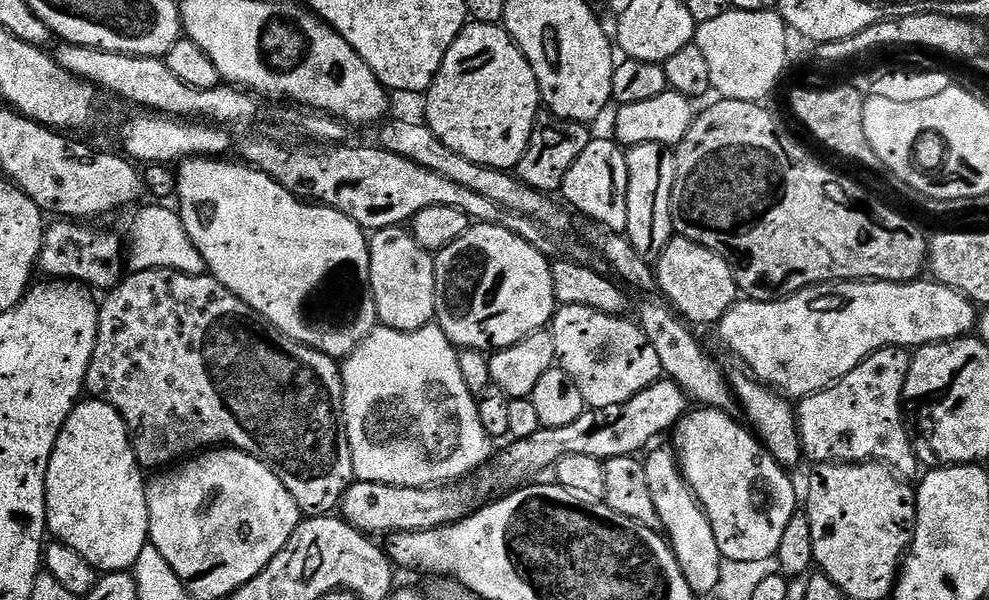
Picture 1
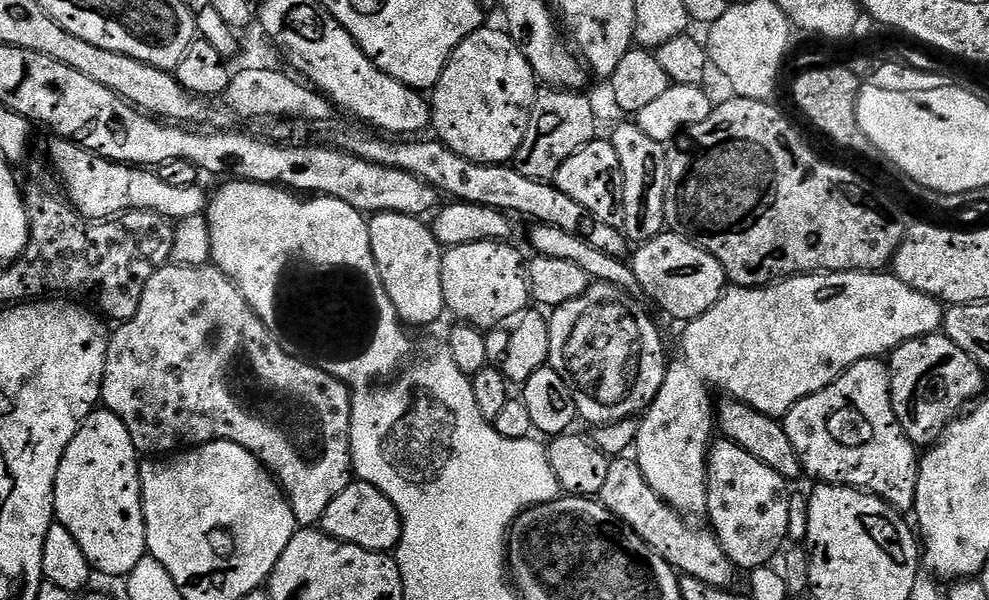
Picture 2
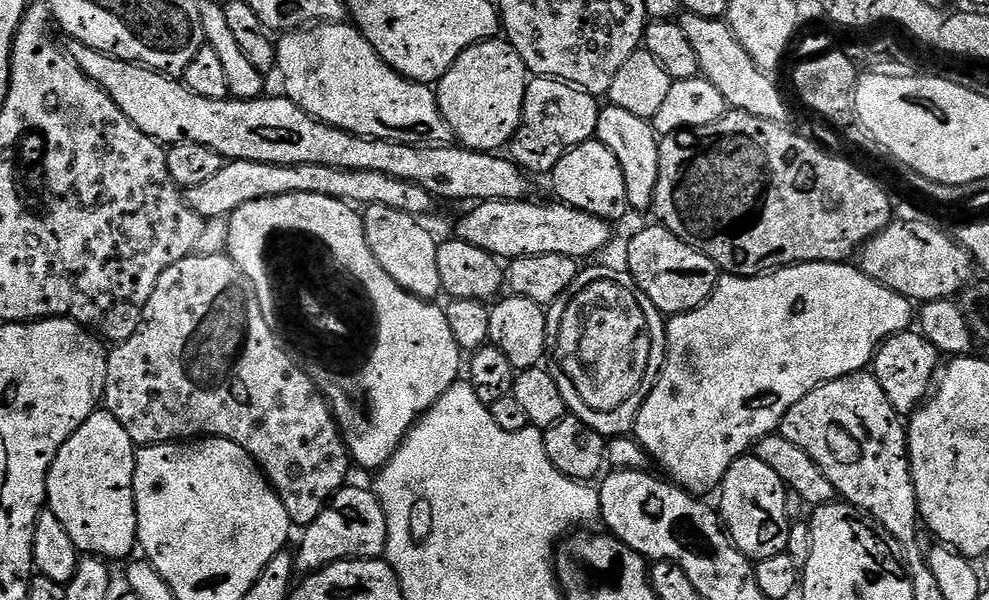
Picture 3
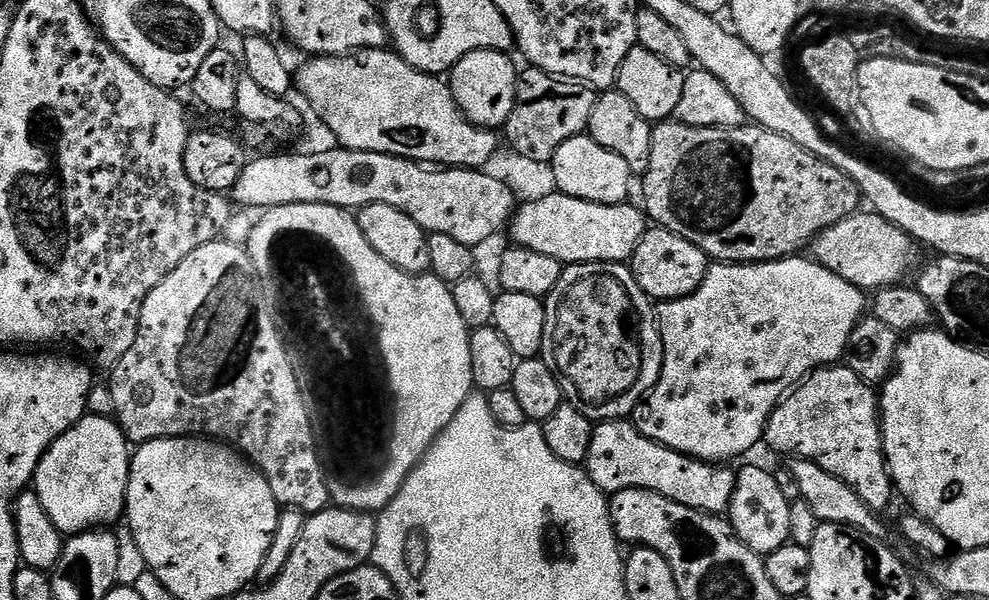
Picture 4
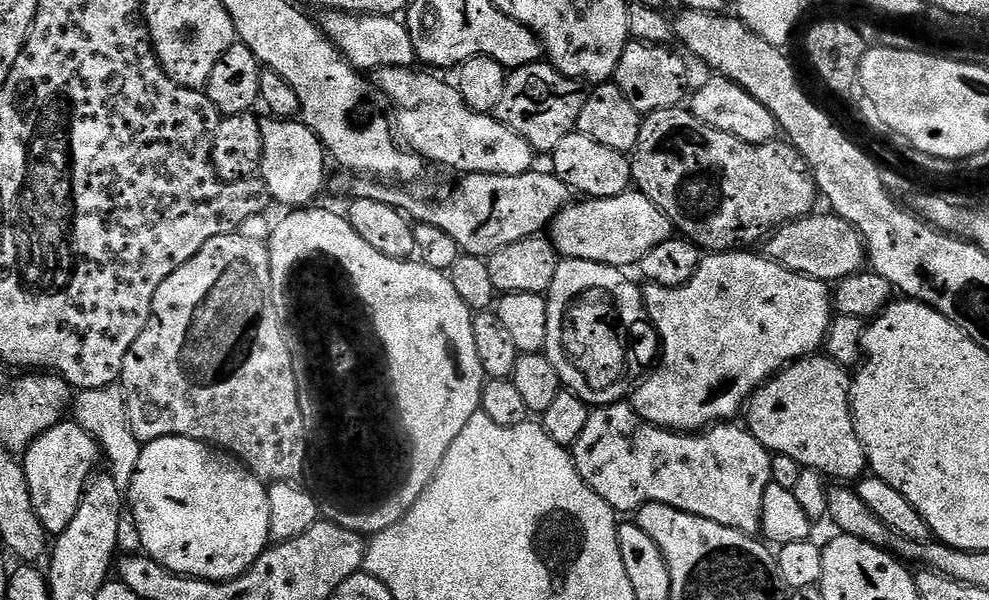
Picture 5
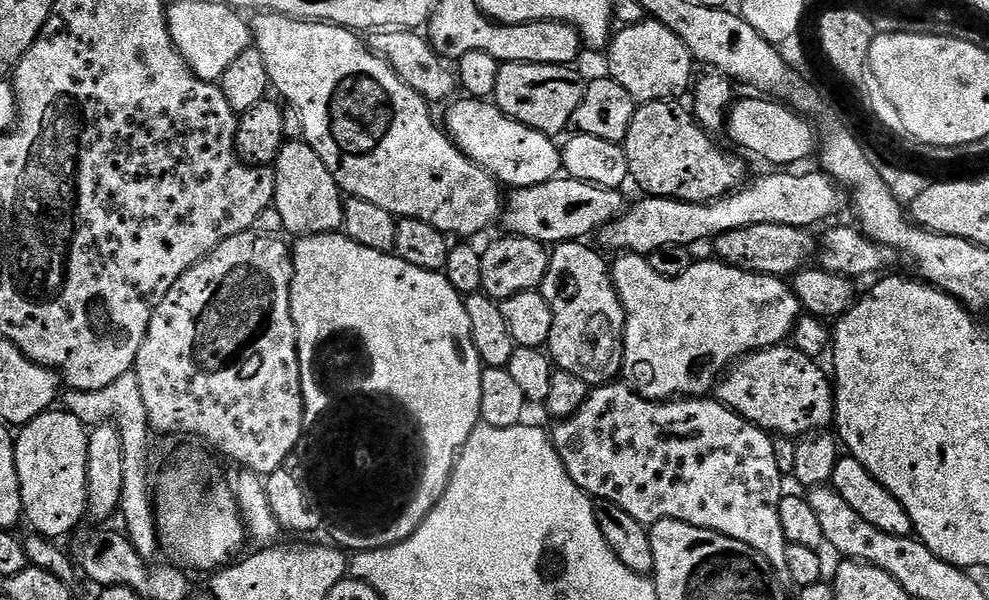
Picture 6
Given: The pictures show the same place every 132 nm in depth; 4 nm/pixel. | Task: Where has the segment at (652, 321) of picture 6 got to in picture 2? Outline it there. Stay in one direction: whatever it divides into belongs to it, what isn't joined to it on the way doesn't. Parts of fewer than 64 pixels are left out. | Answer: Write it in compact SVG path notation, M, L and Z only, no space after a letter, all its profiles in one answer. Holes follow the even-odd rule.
M884 270L878 272L817 272L806 276L789 276L763 288L729 287L720 295L718 302L714 302L714 306L710 306L710 310L706 310L706 314L687 321L683 325L684 333L680 336L680 357L669 363L668 373L664 376L658 394L652 399L651 404L648 405L639 421L634 445L634 459L637 466L642 470L642 478L646 478L646 482L650 482L650 490L654 490L654 494L658 494L658 498L662 498L662 502L666 502L681 516L685 518L693 518L692 516L707 517L708 453L714 440L714 429L716 428L714 404L712 408L712 388L708 384L721 388L722 391L728 392L724 394L727 394L731 399L740 400L746 406L750 406L762 414L783 418L802 398L806 398L810 394L818 394L818 390L830 386L850 366L854 366L863 360L887 357L898 346L902 346L914 338L937 335L941 331L945 311L945 305L934 299L933 296L927 296L910 286L906 286L906 282L902 282L898 277Z

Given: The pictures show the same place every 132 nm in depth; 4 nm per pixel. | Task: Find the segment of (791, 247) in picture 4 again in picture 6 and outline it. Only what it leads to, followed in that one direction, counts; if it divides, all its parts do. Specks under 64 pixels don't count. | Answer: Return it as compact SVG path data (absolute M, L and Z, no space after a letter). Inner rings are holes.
M655 100L637 107L634 122L630 122L630 130L622 142L628 159L628 174L634 184L636 180L637 186L644 191L641 193L648 196L661 196L684 203L708 204L737 190L738 185L744 180L744 164L736 156L727 156L712 141L715 139L700 127L693 113L685 105L684 109L682 105L683 103L671 100Z

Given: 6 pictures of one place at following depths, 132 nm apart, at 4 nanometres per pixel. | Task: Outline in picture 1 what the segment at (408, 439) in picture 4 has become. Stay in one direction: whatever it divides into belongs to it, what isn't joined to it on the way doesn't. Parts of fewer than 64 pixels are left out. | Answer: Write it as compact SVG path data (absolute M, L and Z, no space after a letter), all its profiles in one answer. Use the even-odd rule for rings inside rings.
M194 156L191 160L185 160L179 165L176 172L176 196L178 201L180 200L178 211L186 226L186 232L190 234L190 242L194 242L194 246L198 246L198 254L202 254L211 276L218 282L222 282L222 286L226 286L226 290L230 290L235 296L242 298L242 302L246 302L246 306L250 306L261 318L274 325L279 332L286 334L294 342L304 344L327 356L347 358L378 326L374 290L370 286L369 237L366 235L365 229L359 228L350 218L346 218L346 214L342 214L338 210L325 208L315 202L305 202L299 195L287 192L265 172L260 172L243 162L231 164L230 161L231 159L228 158Z

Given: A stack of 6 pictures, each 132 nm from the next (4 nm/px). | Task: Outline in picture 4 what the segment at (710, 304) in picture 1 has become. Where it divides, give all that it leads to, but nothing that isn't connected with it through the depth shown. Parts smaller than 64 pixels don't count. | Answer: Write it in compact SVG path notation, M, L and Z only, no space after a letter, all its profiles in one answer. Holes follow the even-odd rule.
M652 226L644 233L634 250L630 267L638 286L653 302L686 298L702 286L708 273L710 258L694 242L686 242L678 234L659 226Z

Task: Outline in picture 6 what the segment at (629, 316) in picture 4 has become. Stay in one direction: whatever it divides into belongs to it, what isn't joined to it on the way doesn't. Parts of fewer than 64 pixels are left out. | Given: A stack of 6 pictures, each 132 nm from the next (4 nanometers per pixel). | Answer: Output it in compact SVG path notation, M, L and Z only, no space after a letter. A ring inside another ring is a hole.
M584 242L558 244L548 257L548 273L542 285L546 302L554 314L554 326L546 345L550 359L559 371L569 372L590 386L611 384L621 375L624 366L624 303L612 284L609 261L603 260Z

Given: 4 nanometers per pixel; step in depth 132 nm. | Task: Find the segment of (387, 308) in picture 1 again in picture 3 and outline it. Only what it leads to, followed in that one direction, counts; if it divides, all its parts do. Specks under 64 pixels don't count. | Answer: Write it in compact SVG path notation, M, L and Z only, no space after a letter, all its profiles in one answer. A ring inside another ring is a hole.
M370 204L363 209L366 242L378 258L378 266L410 294L429 302L439 301L444 292L442 277L438 274L438 240L432 237L430 229L417 217L402 214L402 210L390 210L390 206Z

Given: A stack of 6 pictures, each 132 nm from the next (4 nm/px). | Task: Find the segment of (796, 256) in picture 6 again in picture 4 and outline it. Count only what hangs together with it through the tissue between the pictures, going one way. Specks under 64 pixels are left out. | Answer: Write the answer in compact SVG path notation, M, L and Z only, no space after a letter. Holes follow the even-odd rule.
M861 210L852 216L842 218L842 222L822 230L822 234L818 234L810 245L811 259L826 266L826 270L838 274L838 278L846 278L846 282L850 282L855 288L861 290L893 288L896 284L905 283L909 279L907 276L912 271L913 275L921 263L919 251L921 252L921 249L910 234L906 234L901 228L894 226L894 222L886 222L886 218L882 218L871 210Z

